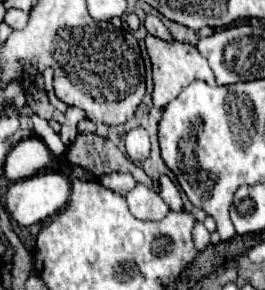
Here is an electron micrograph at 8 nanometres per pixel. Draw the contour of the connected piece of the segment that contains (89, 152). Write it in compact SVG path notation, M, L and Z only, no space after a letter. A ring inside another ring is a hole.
M78 132L76 140L68 146L66 158L72 164L90 170L96 178L108 172L130 172L136 180L146 180L146 174L140 166L128 160L108 138L98 134Z

